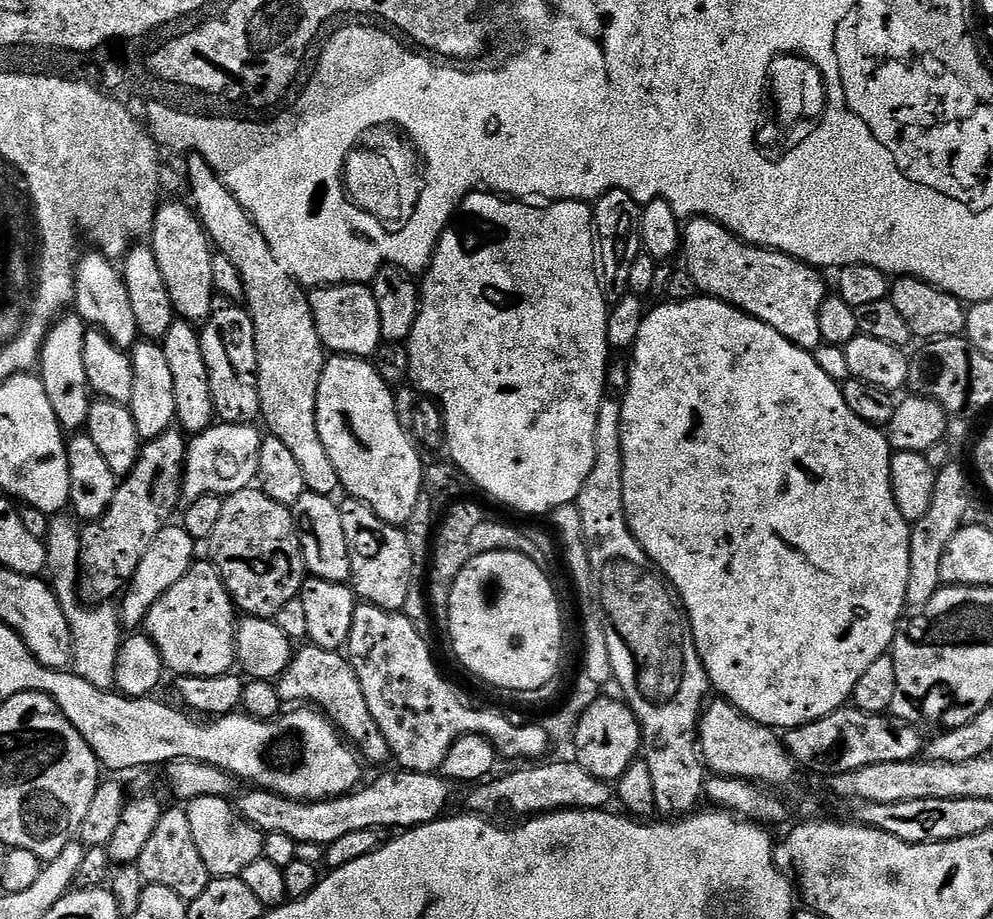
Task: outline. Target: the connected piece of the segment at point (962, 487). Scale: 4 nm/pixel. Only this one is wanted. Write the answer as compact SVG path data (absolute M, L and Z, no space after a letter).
M951 462L936 473L936 489L930 498L930 510L911 525L910 538L910 582L906 586L907 607L919 610L928 605L930 598L942 586L942 554L950 546L950 538L963 528L968 516L968 476L962 469Z

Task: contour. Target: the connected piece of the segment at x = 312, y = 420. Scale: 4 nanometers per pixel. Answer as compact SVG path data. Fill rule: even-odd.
M198 157L187 162L188 188L192 191L191 207L204 227L205 234L221 256L230 258L242 274L244 298L254 322L254 338L258 354L258 394L260 415L268 423L267 431L286 445L302 469L308 491L335 497L340 488L338 470L318 438L316 399L318 382L324 369L326 349L318 338L308 292L295 278L278 266L278 258L270 254L262 230L252 216L242 210L238 198L226 190L222 178L210 170L210 162Z

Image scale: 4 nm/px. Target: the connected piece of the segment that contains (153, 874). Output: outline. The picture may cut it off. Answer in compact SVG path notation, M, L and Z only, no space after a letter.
M184 806L176 807L180 808L169 807L164 811L158 826L154 826L154 834L150 834L145 848L142 849L138 867L145 884L166 886L169 890L174 890L174 894L178 894L184 900L189 901L198 898L198 894L202 894L202 890L206 890L210 877L206 870L206 862L202 862L202 854L198 854L198 846L194 843L194 833L190 831L188 809Z

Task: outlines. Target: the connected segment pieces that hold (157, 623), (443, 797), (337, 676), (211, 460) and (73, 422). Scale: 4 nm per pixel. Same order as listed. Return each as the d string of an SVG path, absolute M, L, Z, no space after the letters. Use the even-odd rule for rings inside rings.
M197 562L175 586L170 586L150 610L146 634L158 646L165 669L177 677L227 676L236 664L238 609L218 570L211 562Z
M397 771L397 776L392 772L384 772L373 784L365 783L357 787L346 796L335 796L333 800L291 800L285 796L279 796L273 792L266 792L263 788L253 787L244 790L235 797L234 807L242 819L250 826L265 834L286 834L294 838L297 845L323 844L325 846L338 842L345 834L351 834L354 830L385 830L384 828L396 828L395 830L407 830L420 828L423 824L429 824L441 819L449 811L452 804L453 781L445 780L443 775L430 772L406 772Z
M315 646L304 647L308 648L301 652L299 649L293 655L291 666L280 675L276 684L281 701L300 700L296 702L307 702L315 706L336 725L337 732L367 763L368 760L372 764L389 763L392 751L386 738L382 738L382 730L378 730L378 722L374 722L374 714L370 714L370 706L366 706L366 694L362 694L362 686L347 655Z
M213 423L211 428L204 432L195 433L188 446L188 456L184 459L184 486L182 496L185 501L191 502L203 496L226 497L243 488L251 488L257 483L260 471L258 458L262 450L262 432L259 427L251 424Z
M76 313L61 315L44 340L43 350L38 365L38 375L43 382L50 406L61 428L67 433L81 431L88 423L89 410L92 405L92 394L89 379L86 378L86 364L83 359L85 334L88 326Z

